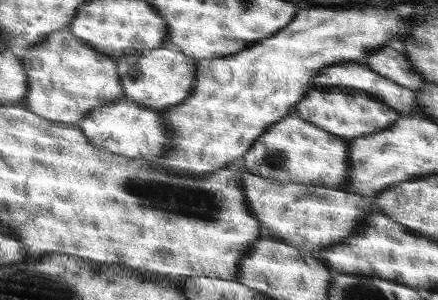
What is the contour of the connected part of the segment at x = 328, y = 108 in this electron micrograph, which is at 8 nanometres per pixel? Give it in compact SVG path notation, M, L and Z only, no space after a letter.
M313 90L294 106L293 112L301 118L307 119L307 122L315 123L315 126L322 127L323 130L330 131L331 134L344 137L347 140L381 132L398 120L395 110L391 110L391 107L382 100L367 91L363 92L363 90L361 92Z

